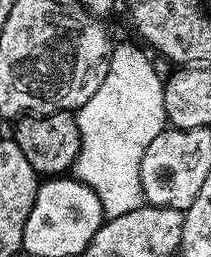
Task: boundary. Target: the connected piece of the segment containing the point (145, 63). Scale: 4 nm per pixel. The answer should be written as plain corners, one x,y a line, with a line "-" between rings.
115,45
111,49
110,67
108,76
104,76
104,84
100,84
100,88
92,92
92,100
88,100
88,104
84,104
76,112
82,139
78,159
72,167
72,174
79,182
88,184
88,188
92,188
96,196
100,196
102,213
106,218
124,216
124,212
132,212
143,206
140,164
144,160
144,152
148,144
152,144
152,140
156,140
156,136
160,136
160,132
168,126
162,91
164,81
156,76
153,57
141,45
138,46

